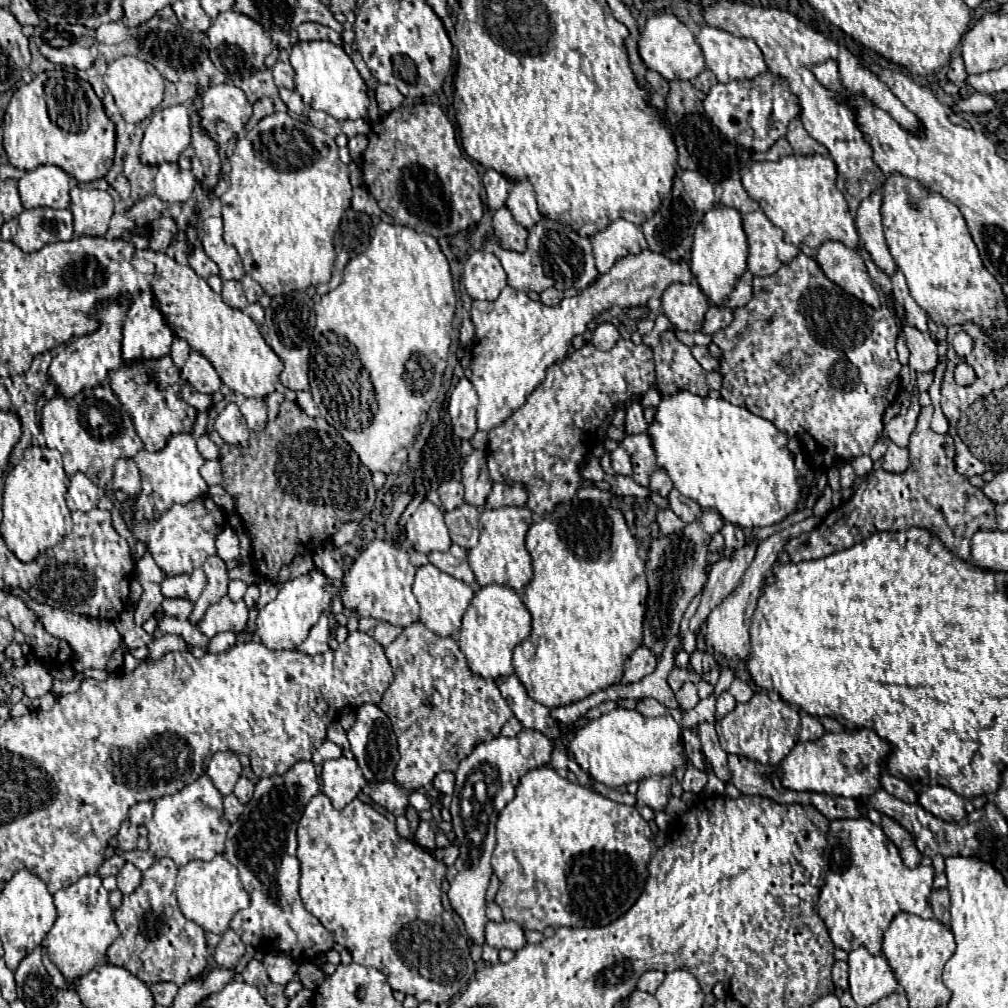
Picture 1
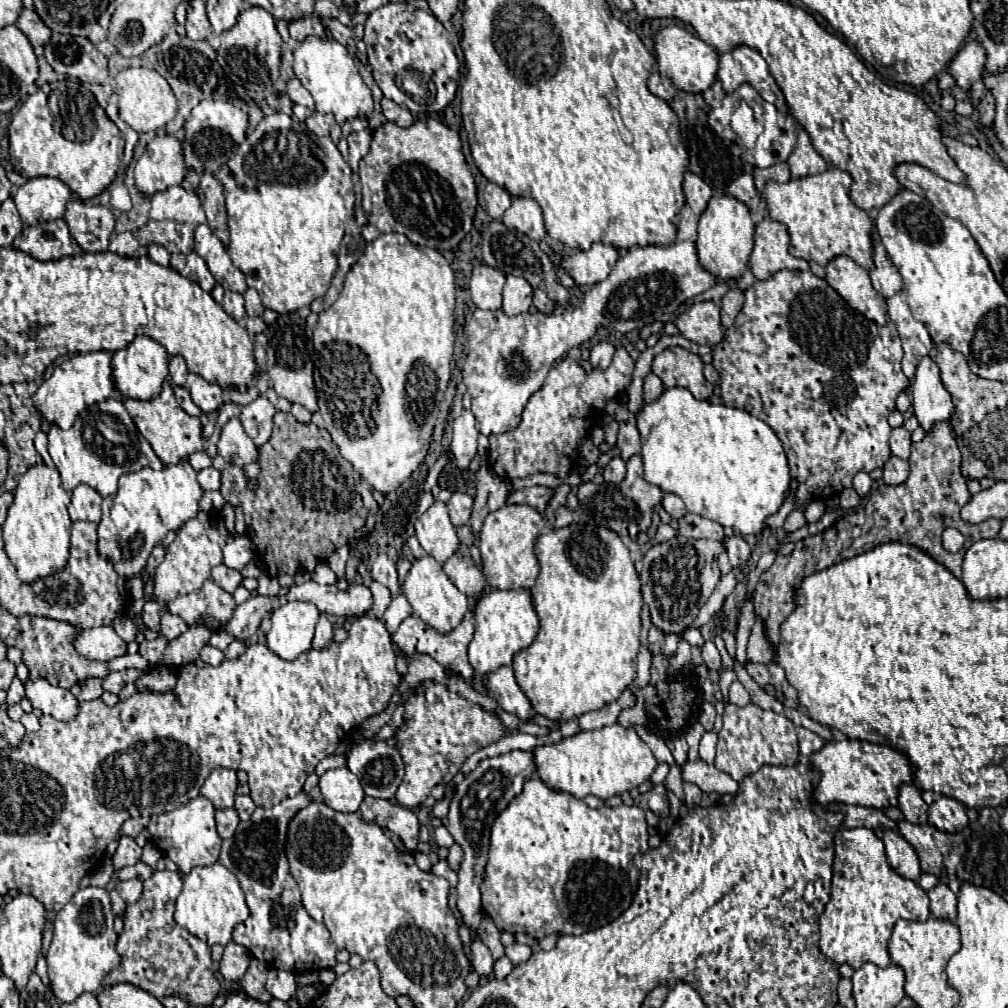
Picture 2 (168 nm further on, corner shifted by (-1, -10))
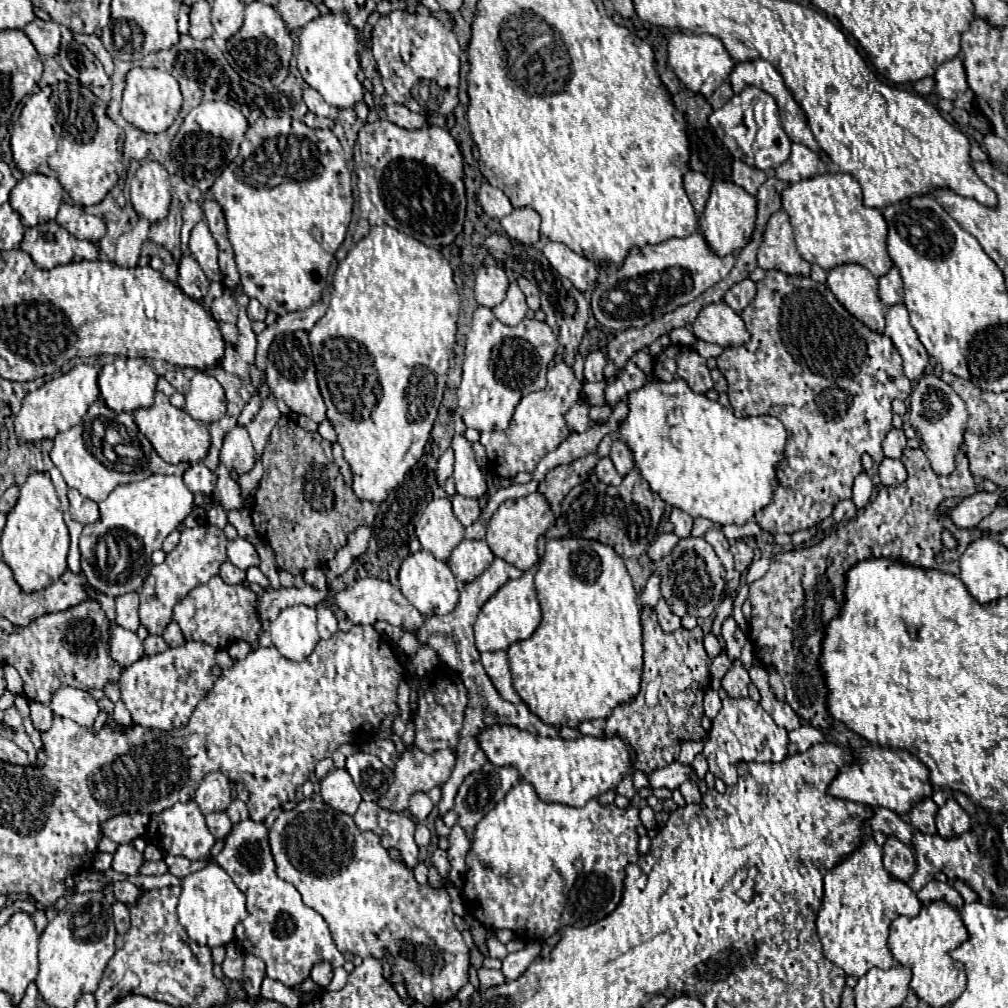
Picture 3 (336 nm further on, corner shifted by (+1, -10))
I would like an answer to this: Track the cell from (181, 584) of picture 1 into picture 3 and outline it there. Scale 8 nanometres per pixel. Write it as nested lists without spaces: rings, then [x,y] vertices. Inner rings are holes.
[[[218,575],[208,583],[192,589],[176,607],[174,621],[180,625],[186,641],[204,641],[216,651],[228,649],[236,641],[254,643],[262,631],[262,621],[256,617],[256,593],[246,585],[228,585]]]

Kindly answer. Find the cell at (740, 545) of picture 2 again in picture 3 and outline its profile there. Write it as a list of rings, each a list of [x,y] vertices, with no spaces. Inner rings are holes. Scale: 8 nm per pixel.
[[[742,539],[734,541],[732,543],[732,555],[734,555],[734,561],[736,561],[736,569],[740,573],[744,573],[748,569],[748,565],[752,563],[752,557],[754,557],[754,551],[752,547],[748,547]]]

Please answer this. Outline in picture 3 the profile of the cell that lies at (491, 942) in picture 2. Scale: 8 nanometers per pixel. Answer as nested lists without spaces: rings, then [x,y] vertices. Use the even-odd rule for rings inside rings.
[[[490,933],[490,937],[488,937],[488,951],[490,951],[490,957],[496,957],[496,959],[504,959],[504,957],[508,955],[506,945],[500,943],[492,933]]]

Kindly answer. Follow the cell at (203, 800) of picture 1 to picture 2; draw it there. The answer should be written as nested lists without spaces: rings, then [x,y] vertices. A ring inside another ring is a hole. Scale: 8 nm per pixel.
[[[198,795],[196,799],[190,799],[186,805],[180,805],[170,813],[151,816],[147,827],[151,841],[170,861],[178,865],[178,871],[182,875],[188,875],[198,865],[212,865],[218,861],[222,839],[218,837],[218,831],[216,831],[214,813],[216,809],[212,801]]]

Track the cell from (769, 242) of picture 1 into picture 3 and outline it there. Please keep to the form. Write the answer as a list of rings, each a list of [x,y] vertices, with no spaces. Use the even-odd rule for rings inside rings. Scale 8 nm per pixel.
[[[778,211],[770,217],[764,241],[758,249],[758,265],[762,269],[778,269],[786,275],[810,275],[810,263],[804,261],[796,249],[790,217],[784,211]]]

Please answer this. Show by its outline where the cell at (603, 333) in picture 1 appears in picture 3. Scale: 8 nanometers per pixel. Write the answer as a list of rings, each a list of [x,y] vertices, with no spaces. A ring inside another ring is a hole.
[[[592,351],[586,361],[584,361],[584,379],[594,383],[594,381],[602,381],[604,379],[604,369],[606,365],[606,355],[602,351]]]

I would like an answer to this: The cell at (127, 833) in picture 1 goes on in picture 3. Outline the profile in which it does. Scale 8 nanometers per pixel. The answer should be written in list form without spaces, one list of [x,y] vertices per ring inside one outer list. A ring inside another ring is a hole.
[[[126,843],[126,845],[118,845],[114,853],[112,869],[122,875],[138,875],[142,863],[144,863],[142,853],[138,853],[130,843]]]

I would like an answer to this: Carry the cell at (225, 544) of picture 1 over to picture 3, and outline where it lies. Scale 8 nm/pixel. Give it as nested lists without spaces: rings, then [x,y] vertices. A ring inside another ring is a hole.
[[[242,537],[228,543],[228,559],[238,569],[250,569],[250,567],[260,565],[260,557],[256,553],[256,547],[250,541],[242,539]]]

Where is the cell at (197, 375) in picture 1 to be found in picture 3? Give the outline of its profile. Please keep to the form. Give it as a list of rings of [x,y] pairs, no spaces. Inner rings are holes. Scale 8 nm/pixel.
[[[196,371],[196,375],[190,381],[190,391],[186,395],[184,409],[196,421],[202,423],[218,421],[226,413],[226,397],[222,385],[212,375]]]

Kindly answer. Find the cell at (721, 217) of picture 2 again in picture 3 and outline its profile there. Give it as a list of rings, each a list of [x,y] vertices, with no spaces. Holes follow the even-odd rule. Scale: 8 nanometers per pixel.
[[[716,181],[712,185],[710,199],[708,199],[704,215],[700,219],[700,231],[706,237],[712,251],[716,255],[724,257],[728,253],[742,249],[750,241],[754,225],[756,225],[756,199],[736,183]]]

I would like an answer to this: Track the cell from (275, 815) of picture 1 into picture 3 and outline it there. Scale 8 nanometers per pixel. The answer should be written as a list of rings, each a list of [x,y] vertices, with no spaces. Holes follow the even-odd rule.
[[[252,819],[238,823],[226,837],[226,847],[216,857],[216,863],[246,895],[248,917],[236,927],[236,939],[246,953],[252,953],[266,963],[266,977],[296,987],[308,979],[312,965],[318,961],[330,961],[332,967],[344,965],[344,955],[336,949],[322,915],[302,903],[294,885],[278,879],[264,823]]]

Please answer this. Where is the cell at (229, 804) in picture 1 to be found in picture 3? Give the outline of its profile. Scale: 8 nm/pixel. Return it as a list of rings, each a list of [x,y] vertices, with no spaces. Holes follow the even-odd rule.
[[[210,813],[210,815],[206,815],[206,825],[208,825],[208,831],[216,839],[224,839],[232,831],[232,823],[230,823],[226,813]]]

